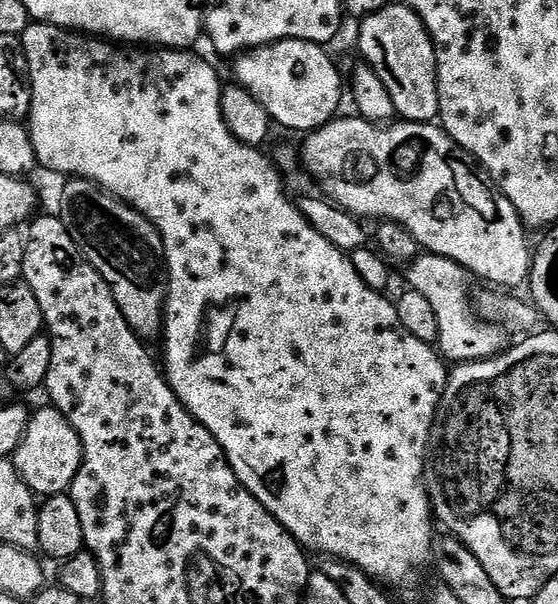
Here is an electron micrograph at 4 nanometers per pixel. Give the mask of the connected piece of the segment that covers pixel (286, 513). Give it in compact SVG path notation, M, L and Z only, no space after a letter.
M28 23L26 29L19 36L23 51L27 55L27 69L31 80L31 113L27 117L27 124L31 131L33 148L35 149L35 161L40 167L44 166L47 170L56 170L63 176L74 176L77 178L88 178L91 182L96 182L104 190L115 197L132 206L141 216L145 216L159 230L159 235L163 238L163 248L165 251L165 261L167 264L167 300L165 303L165 317L161 327L161 339L163 338L163 358L161 357L161 366L165 371L165 377L171 386L171 391L179 397L179 402L187 411L198 420L206 430L221 444L225 452L227 462L233 468L237 480L247 491L256 498L256 500L269 511L276 520L286 528L286 530L295 537L295 541L308 551L320 550L321 553L327 554L332 559L347 562L350 566L357 566L366 572L369 577L378 580L384 587L407 586L415 578L419 566L428 565L431 556L431 544L433 533L431 534L431 522L433 526L433 511L431 500L427 497L427 485L423 483L423 460L427 457L427 436L431 433L431 425L435 419L435 409L439 406L441 396L447 387L448 367L444 359L428 343L417 340L417 336L409 336L399 325L399 317L395 311L395 302L387 299L380 291L371 290L357 276L353 268L350 257L344 251L339 250L321 232L313 229L305 220L305 216L299 211L298 205L294 201L283 195L283 182L280 171L277 169L274 161L267 158L262 153L262 149L246 146L241 144L229 132L225 124L224 117L221 116L220 92L223 87L222 80L219 80L218 74L214 68L203 59L191 54L190 51L173 50L170 48L136 48L133 46L122 46L114 44L104 39L84 35L76 31L64 30L60 26L51 26L47 23Z

